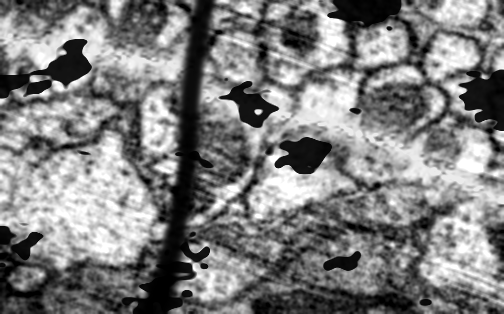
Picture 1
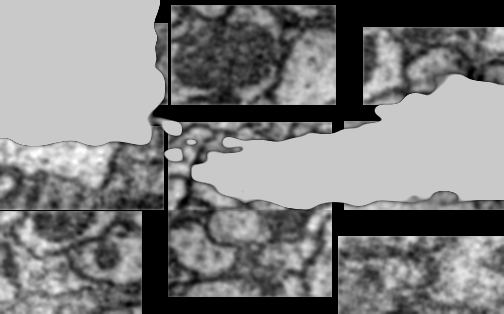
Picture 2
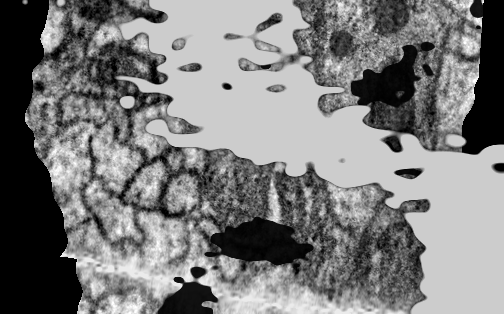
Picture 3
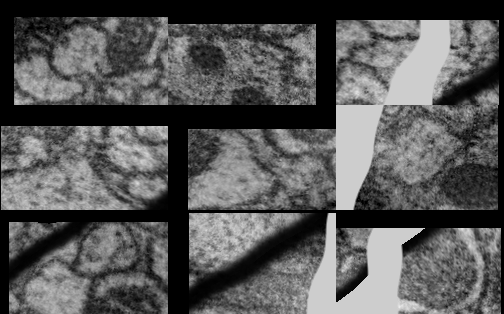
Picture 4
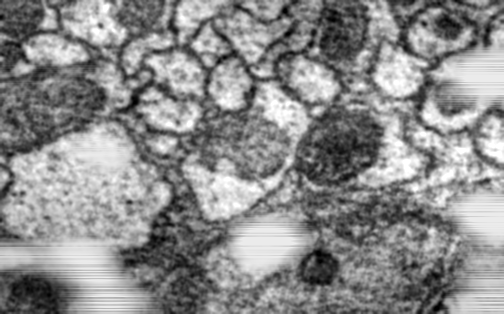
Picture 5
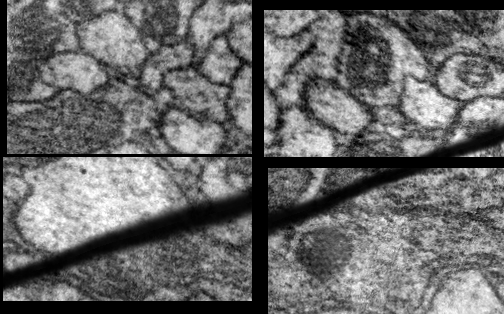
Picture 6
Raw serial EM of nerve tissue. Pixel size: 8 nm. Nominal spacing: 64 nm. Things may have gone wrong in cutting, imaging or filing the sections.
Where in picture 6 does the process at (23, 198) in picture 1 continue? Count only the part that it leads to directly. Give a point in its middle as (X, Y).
(109, 207)

